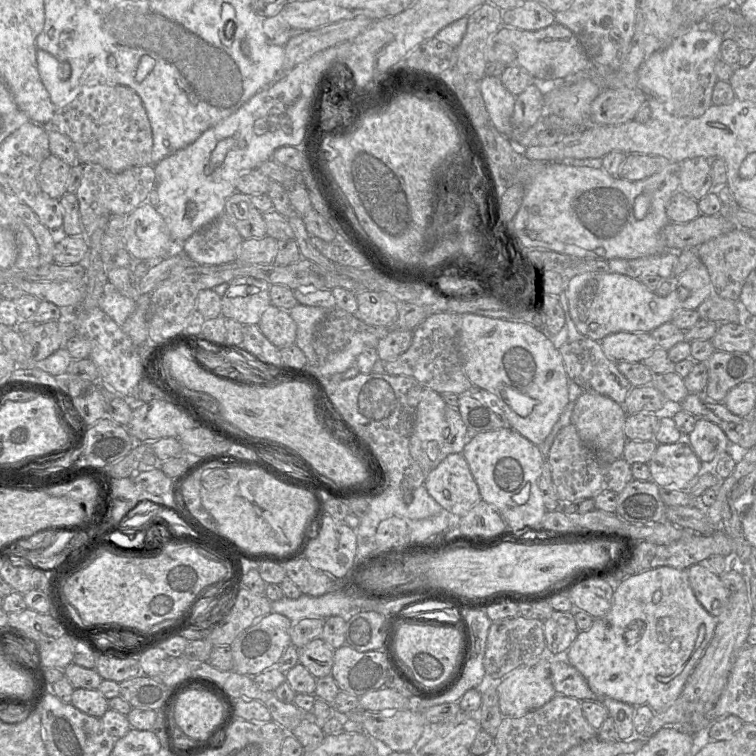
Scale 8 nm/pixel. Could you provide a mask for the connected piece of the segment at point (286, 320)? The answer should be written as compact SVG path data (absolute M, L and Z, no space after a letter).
M272 304L261 314L258 327L278 348L290 346L296 341L297 328L290 313Z

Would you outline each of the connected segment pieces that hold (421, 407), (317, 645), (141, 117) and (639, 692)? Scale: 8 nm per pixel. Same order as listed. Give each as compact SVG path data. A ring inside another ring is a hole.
M430 388L422 389L410 436L409 450L412 458L426 473L449 454L462 453L466 431L467 428L457 408L449 406L436 391Z
M315 638L298 648L298 660L316 678L330 675L334 650L321 638Z
M95 85L85 88L73 101L56 109L50 123L72 141L77 163L96 163L113 173L152 164L150 122L140 97L129 87Z
M661 566L628 576L619 583L615 583L610 610L603 617L594 618L590 628L580 631L563 657L583 675L590 689L598 697L609 697L630 704L633 707L648 705L655 713L661 713L666 711L681 694L689 675L710 643L716 624L717 619L708 613L697 600L690 586L687 571Z

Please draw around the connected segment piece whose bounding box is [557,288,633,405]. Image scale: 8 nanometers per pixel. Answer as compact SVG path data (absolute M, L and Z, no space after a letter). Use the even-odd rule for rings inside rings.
M566 288L558 296L560 305L565 316L565 326L567 328L567 336L565 342L560 346L559 352L563 359L564 369L569 380L579 385L583 391L593 391L604 395L622 405L633 386L619 372L617 362L609 359L602 351L599 342L582 335L572 321L568 308L568 300L566 297Z

